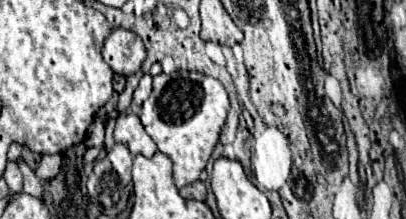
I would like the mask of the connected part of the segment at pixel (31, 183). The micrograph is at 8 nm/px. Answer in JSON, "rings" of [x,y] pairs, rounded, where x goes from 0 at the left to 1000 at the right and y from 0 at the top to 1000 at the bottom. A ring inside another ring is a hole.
{"rings":[[[47,731],[42,749],[47,749],[52,795],[57,795],[57,813],[62,813],[57,877],[67,877],[67,886],[76,886],[76,895],[86,895],[86,904],[106,904],[106,840],[101,840],[101,822],[81,795],[81,776],[76,776],[57,731]]]}

